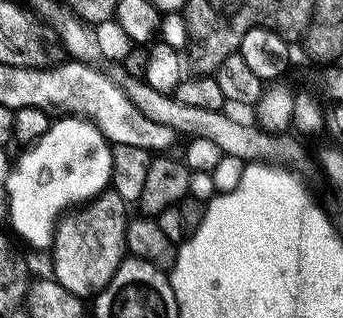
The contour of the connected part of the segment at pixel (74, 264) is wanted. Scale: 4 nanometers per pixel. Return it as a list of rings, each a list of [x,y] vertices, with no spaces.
[[[106,189],[95,199],[90,199],[80,209],[74,210],[57,226],[51,254],[53,254],[52,278],[84,301],[92,300],[115,277],[125,258],[125,234],[127,233],[127,204],[112,189]]]

